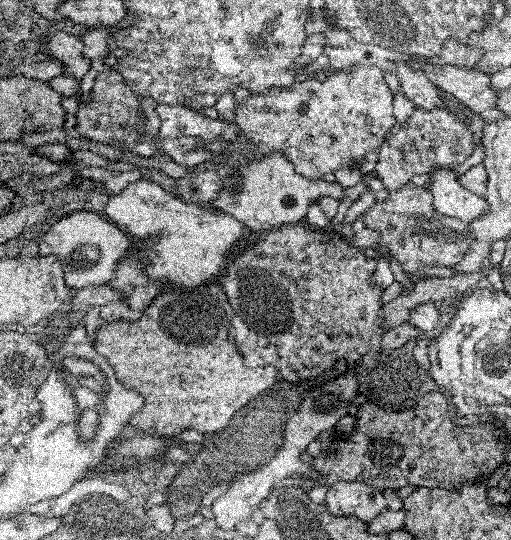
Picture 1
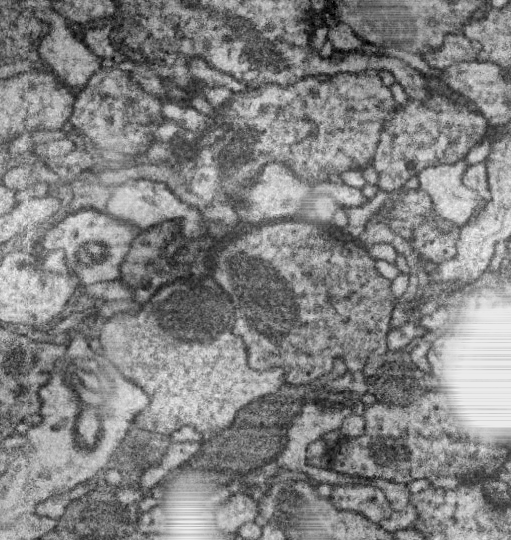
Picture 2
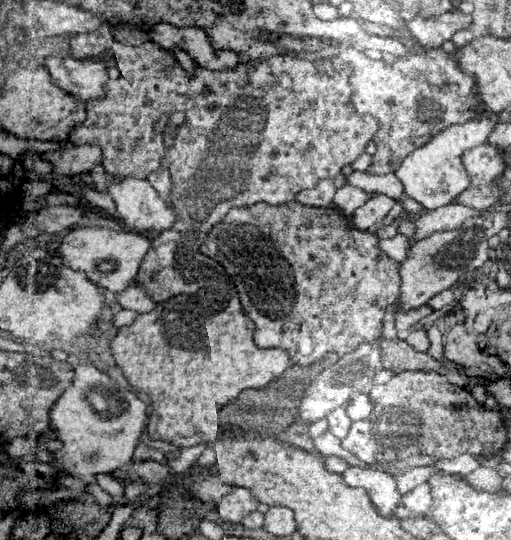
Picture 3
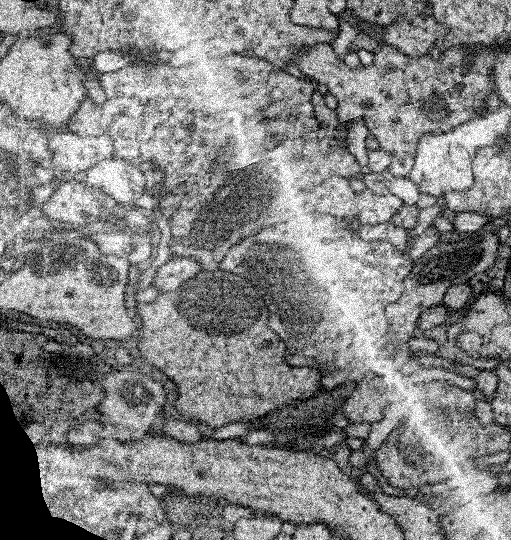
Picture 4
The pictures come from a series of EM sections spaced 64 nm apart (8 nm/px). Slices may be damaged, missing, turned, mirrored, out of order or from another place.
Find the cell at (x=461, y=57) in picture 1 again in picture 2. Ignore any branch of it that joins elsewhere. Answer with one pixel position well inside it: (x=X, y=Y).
(x=456, y=49)

